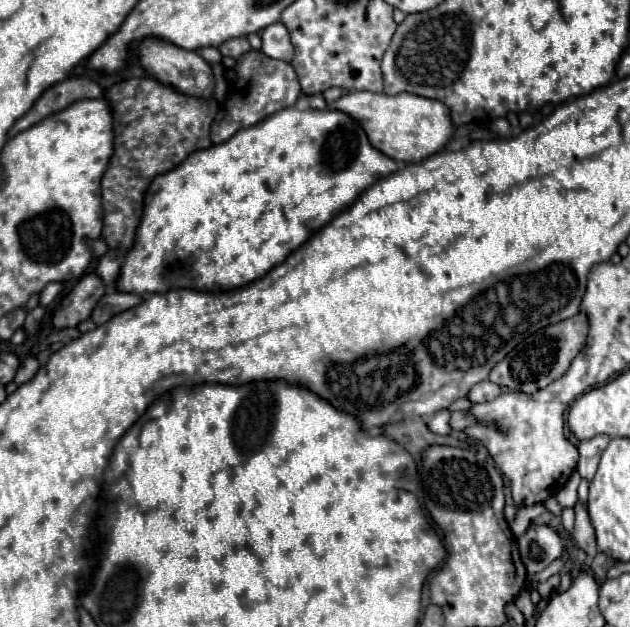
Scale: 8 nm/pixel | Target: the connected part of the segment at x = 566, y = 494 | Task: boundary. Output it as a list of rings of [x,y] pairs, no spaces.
[[[572,472],[570,480],[566,482],[566,486],[556,494],[560,506],[566,508],[566,506],[574,506],[574,504],[578,502],[578,496],[576,496],[576,488],[578,488],[578,484],[580,484],[580,474],[578,474],[578,472]]]

